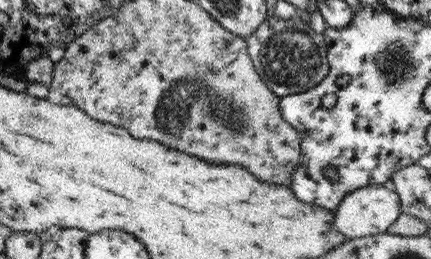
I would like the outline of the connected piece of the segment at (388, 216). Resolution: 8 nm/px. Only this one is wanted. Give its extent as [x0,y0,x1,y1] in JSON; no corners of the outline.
[332,186,400,239]

